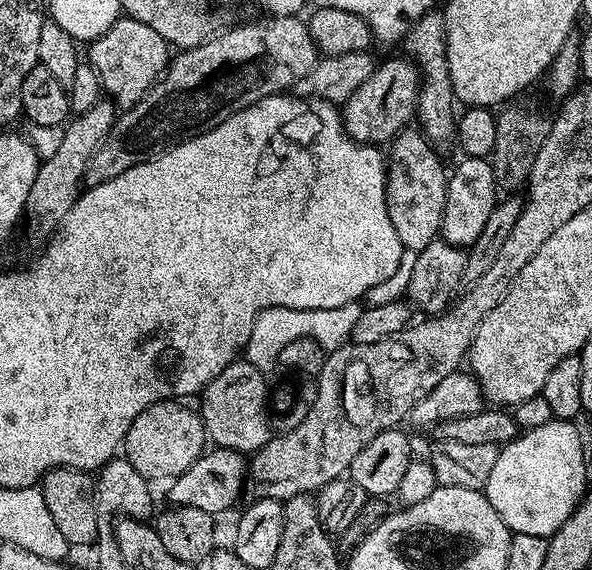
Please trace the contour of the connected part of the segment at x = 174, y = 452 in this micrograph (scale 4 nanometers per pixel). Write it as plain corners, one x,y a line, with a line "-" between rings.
177,399
170,403
158,403
147,407
147,411
140,413
137,421
131,423
127,438
127,449
129,445
127,460
131,467
139,471
139,475
143,475
150,482
156,483
164,477
177,478
206,452
206,444
205,446
201,444
201,437
203,441
201,414
194,410
192,413
185,405
188,404

